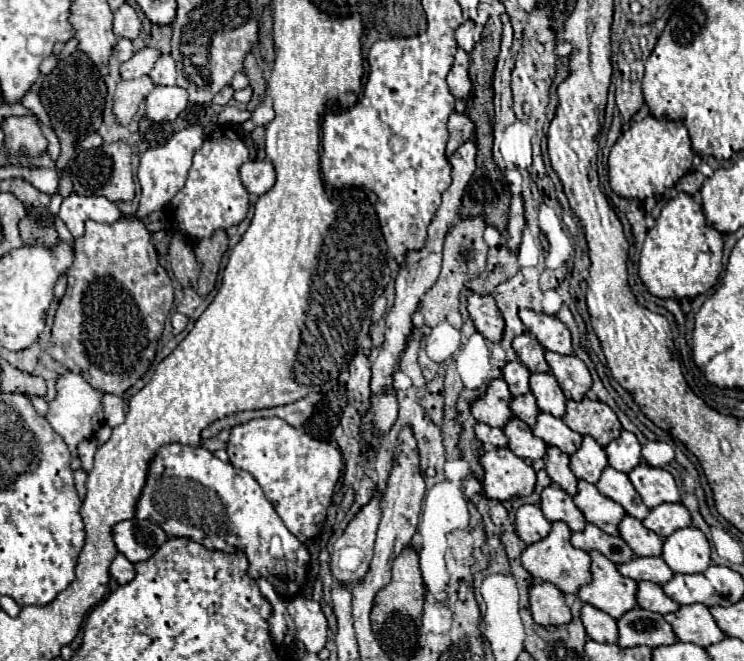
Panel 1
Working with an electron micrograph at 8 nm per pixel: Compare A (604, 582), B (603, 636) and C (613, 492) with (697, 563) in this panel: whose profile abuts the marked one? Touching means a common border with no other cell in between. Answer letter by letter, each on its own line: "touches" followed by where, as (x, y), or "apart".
A: apart
B: apart
C: apart

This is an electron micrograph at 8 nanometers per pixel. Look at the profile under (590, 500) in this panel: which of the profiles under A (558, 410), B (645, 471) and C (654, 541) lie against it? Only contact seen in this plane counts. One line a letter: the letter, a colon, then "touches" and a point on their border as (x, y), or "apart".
A: apart
B: apart
C: touches (618, 524)

